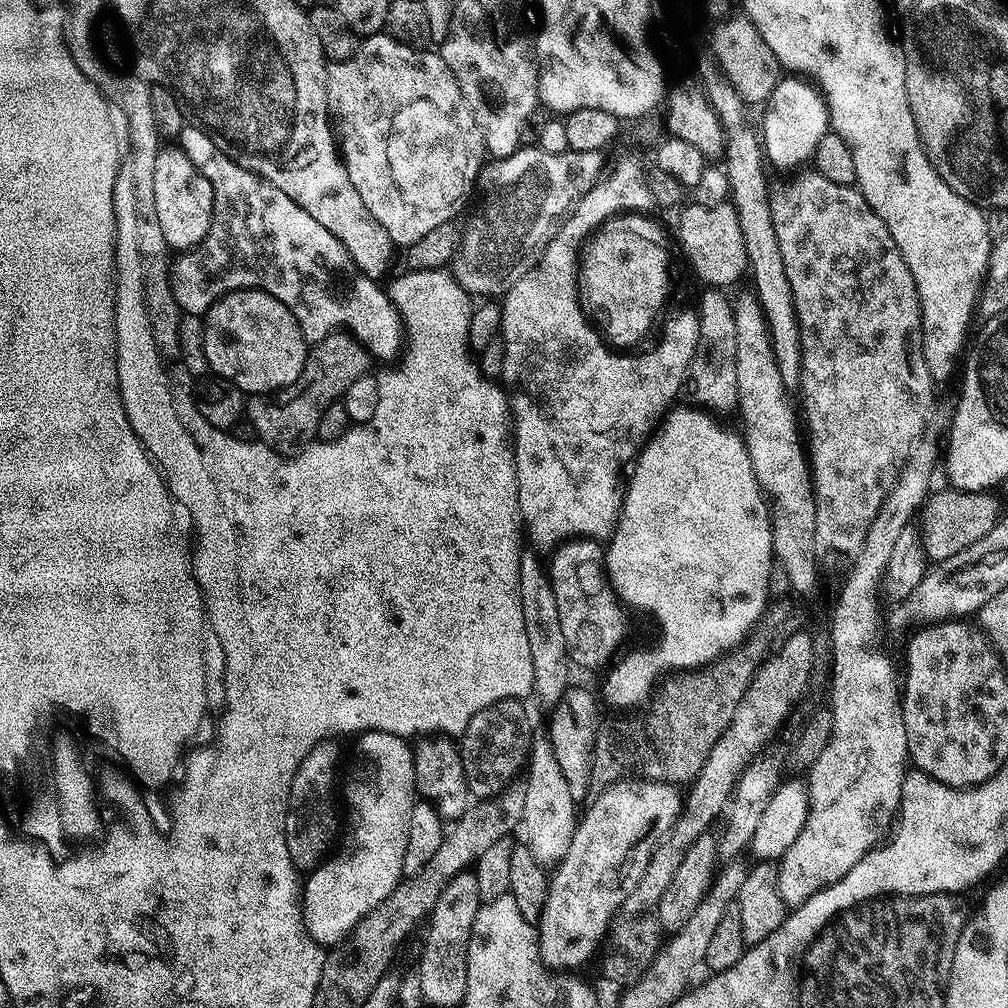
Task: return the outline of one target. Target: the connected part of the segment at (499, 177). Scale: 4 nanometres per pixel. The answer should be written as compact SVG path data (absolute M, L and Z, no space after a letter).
M521 146L514 154L501 156L485 163L480 169L479 183L492 184L492 193L485 198L482 212L470 217L460 228L460 240L450 261L455 280L473 298L500 298L540 260L540 255L552 241L558 225L572 211L572 207L601 179L604 152L563 152L546 154L538 146Z

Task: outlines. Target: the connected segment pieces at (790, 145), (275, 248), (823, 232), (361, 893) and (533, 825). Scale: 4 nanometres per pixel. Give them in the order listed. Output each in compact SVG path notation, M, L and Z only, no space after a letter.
M781 78L777 80L770 98L766 102L764 112L764 132L762 131L762 147L769 165L777 164L780 168L790 168L794 164L811 161L818 138L822 138L830 131L828 122L828 108L824 105L824 97L811 83L800 78Z
M185 126L179 134L178 146L185 152L186 157L190 158L190 162L201 172L202 176L210 180L214 194L212 225L204 240L188 251L181 251L170 264L172 293L181 313L203 317L209 306L214 301L221 300L228 292L236 292L240 288L261 288L264 292L269 292L274 298L278 298L278 302L282 302L288 307L290 314L294 314L304 339L308 341L309 345L317 344L319 340L326 338L332 332L347 330L368 349L375 359L377 356L380 360L388 360L395 352L397 355L402 344L402 325L396 313L396 305L388 297L387 291L383 287L379 288L381 285L377 281L371 280L366 274L356 271L356 264L350 258L350 254L346 254L346 246L342 246L338 242L338 238L334 238L334 234L330 234L330 230L326 230L326 226L321 226L316 219L310 218L310 214L306 214L306 210L302 210L302 206L298 206L298 202L294 202L294 198L286 198L286 194L282 194L282 190L278 190L278 186L274 186L270 181L263 180L258 174L238 166L238 162L234 162L229 156L222 154L222 150L218 150L218 146L214 146L211 136L203 132L202 129L195 126Z
M814 170L807 171L808 172L800 172L797 176L792 176L789 180L782 181L781 184L773 183L768 194L768 202L770 204L770 218L774 224L774 238L778 238L778 250L782 252L782 266L786 266L786 278L790 282L790 290L794 294L794 310L796 311L798 326L800 327L800 350L802 352L802 360L798 395L804 399L802 424L806 429L806 455L812 470L812 489L816 495L814 498L814 554L821 565L844 563L844 565L847 565L849 562L856 559L858 550L862 550L862 542L866 542L866 534L870 530L870 522L874 522L874 518L878 514L882 502L888 497L888 491L892 489L893 484L896 483L896 477L899 476L900 471L904 469L904 464L908 461L908 455L911 454L912 447L925 435L924 427L927 426L928 415L932 412L932 387L934 387L934 381L930 370L926 366L926 354L922 354L922 314L920 313L918 290L914 286L914 274L910 274L910 266L906 266L906 262L902 258L902 254L898 250L894 238L890 238L890 230L886 230L886 222L882 222L882 218L878 218L878 214L874 214L870 202L866 202L866 198L860 192L859 188L851 184L830 182L830 178L822 178L822 174L818 174Z
M382 730L359 733L356 769L352 777L342 784L342 800L348 803L348 833L343 833L344 845L340 853L329 855L323 863L307 873L302 884L304 925L321 946L335 946L346 939L354 926L378 902L382 902L404 879L402 858L406 854L406 830L410 826L410 810L418 803L416 775L414 774L413 745L405 737L386 734Z
M533 719L531 725L532 744L529 748L524 778L526 806L522 810L518 840L526 846L526 850L530 850L530 854L534 854L538 863L555 866L564 857L566 850L570 850L570 838L574 838L574 830L578 823L578 802L570 794L570 786L567 785L566 778L559 769L545 721Z

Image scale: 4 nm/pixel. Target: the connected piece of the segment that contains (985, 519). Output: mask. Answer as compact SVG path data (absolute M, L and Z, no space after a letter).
M944 486L941 492L933 491L918 513L918 535L925 557L932 562L954 558L958 550L966 550L966 546L974 546L978 538L986 538L1002 515L1000 504L992 495L991 491L962 492L951 486Z

